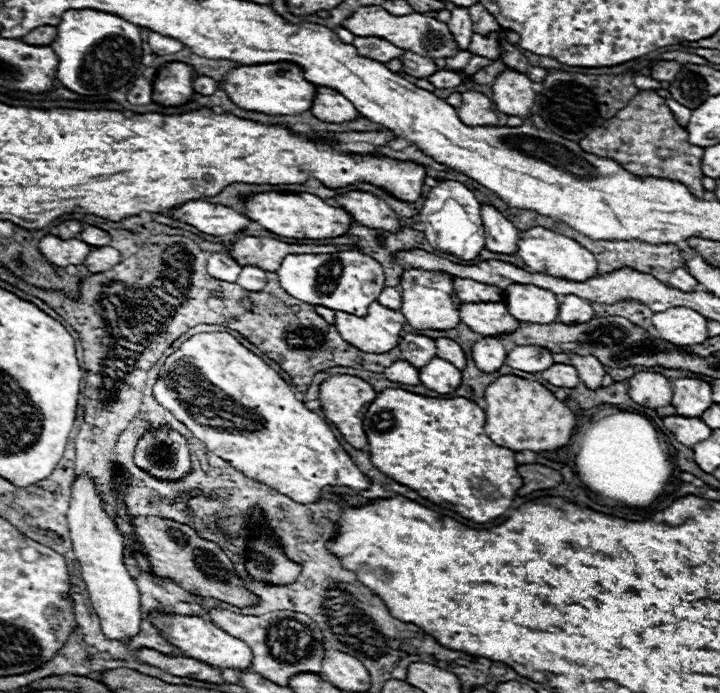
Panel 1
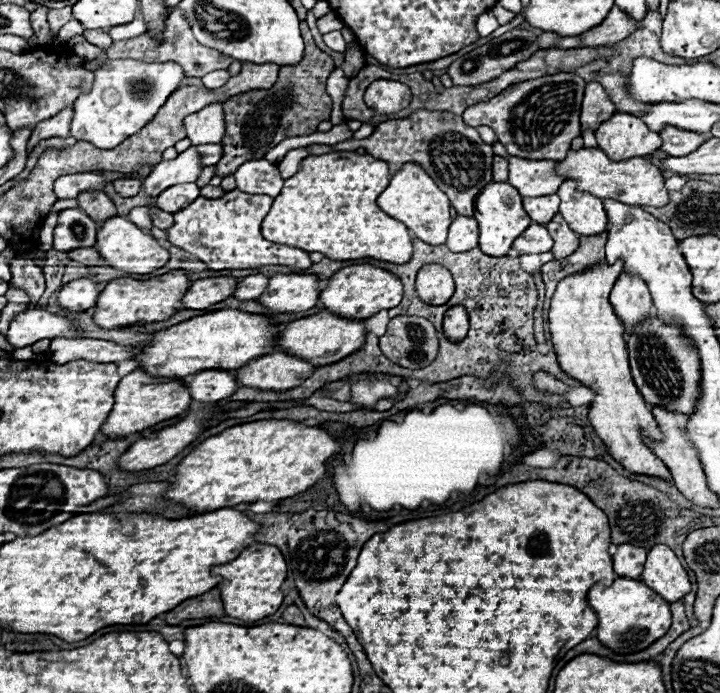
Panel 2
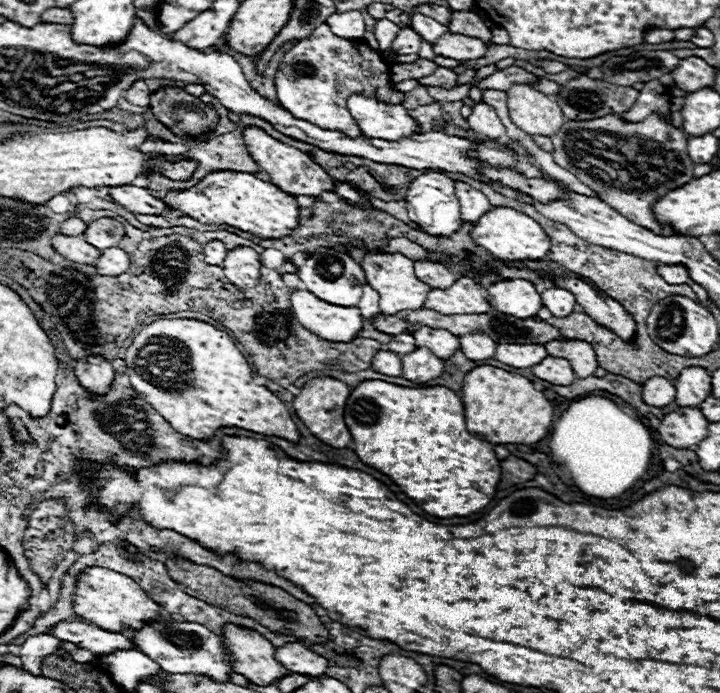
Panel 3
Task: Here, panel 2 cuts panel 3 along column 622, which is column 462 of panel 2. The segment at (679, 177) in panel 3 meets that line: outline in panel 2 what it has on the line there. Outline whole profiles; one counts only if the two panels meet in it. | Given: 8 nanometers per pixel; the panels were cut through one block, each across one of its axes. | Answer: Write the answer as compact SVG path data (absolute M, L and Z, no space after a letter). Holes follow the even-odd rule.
M416 110L408 118L386 120L376 126L370 138L346 140L334 144L334 150L358 150L364 148L366 154L388 162L390 174L396 174L408 162L422 166L428 176L438 184L438 188L448 196L452 208L460 216L474 214L474 200L480 190L492 182L492 146L484 144L478 130L466 126L460 116L452 112L436 110Z

